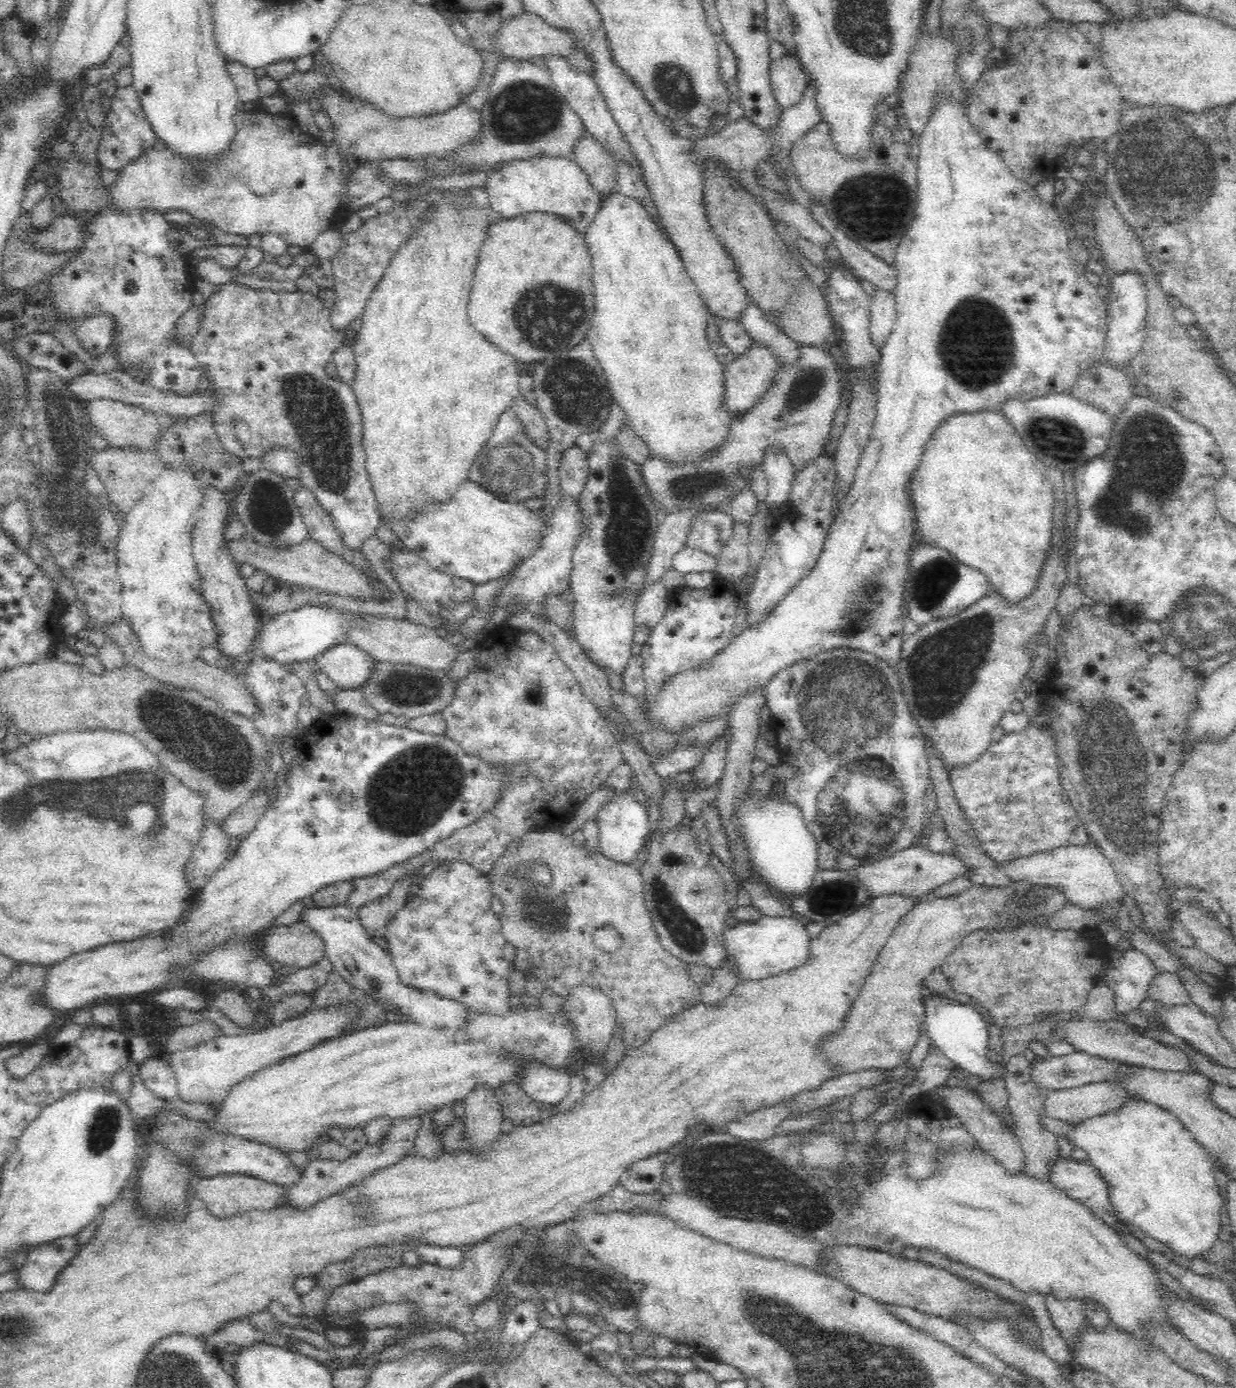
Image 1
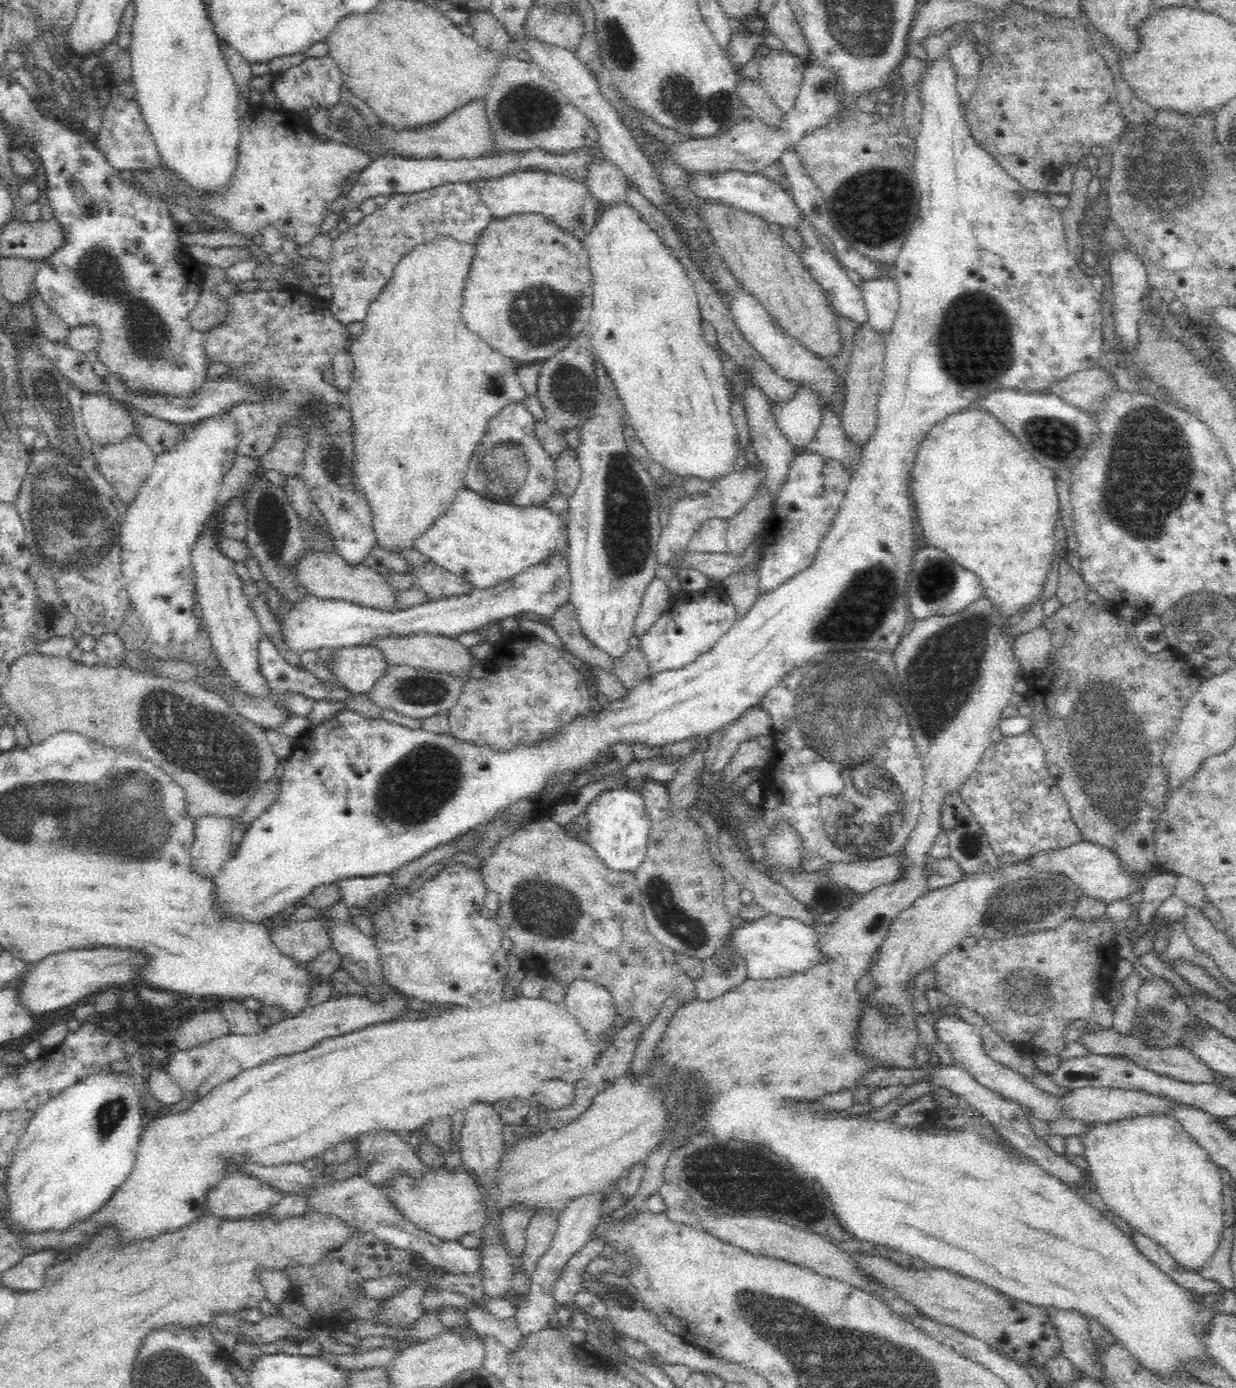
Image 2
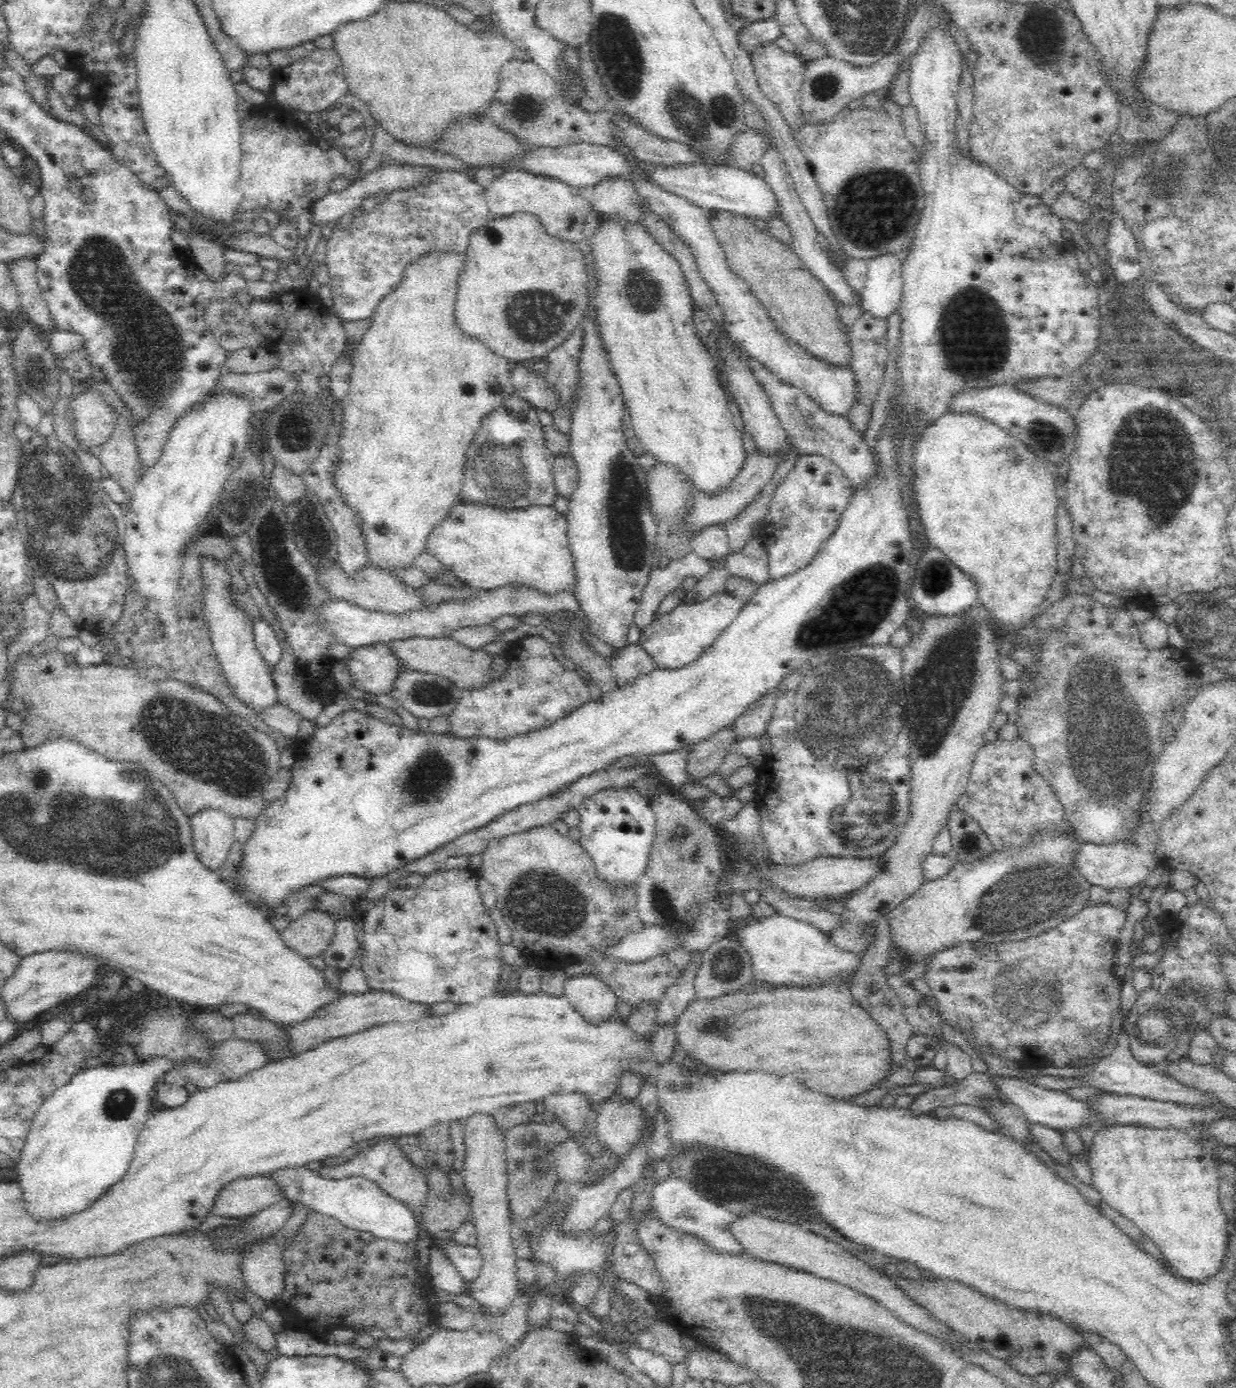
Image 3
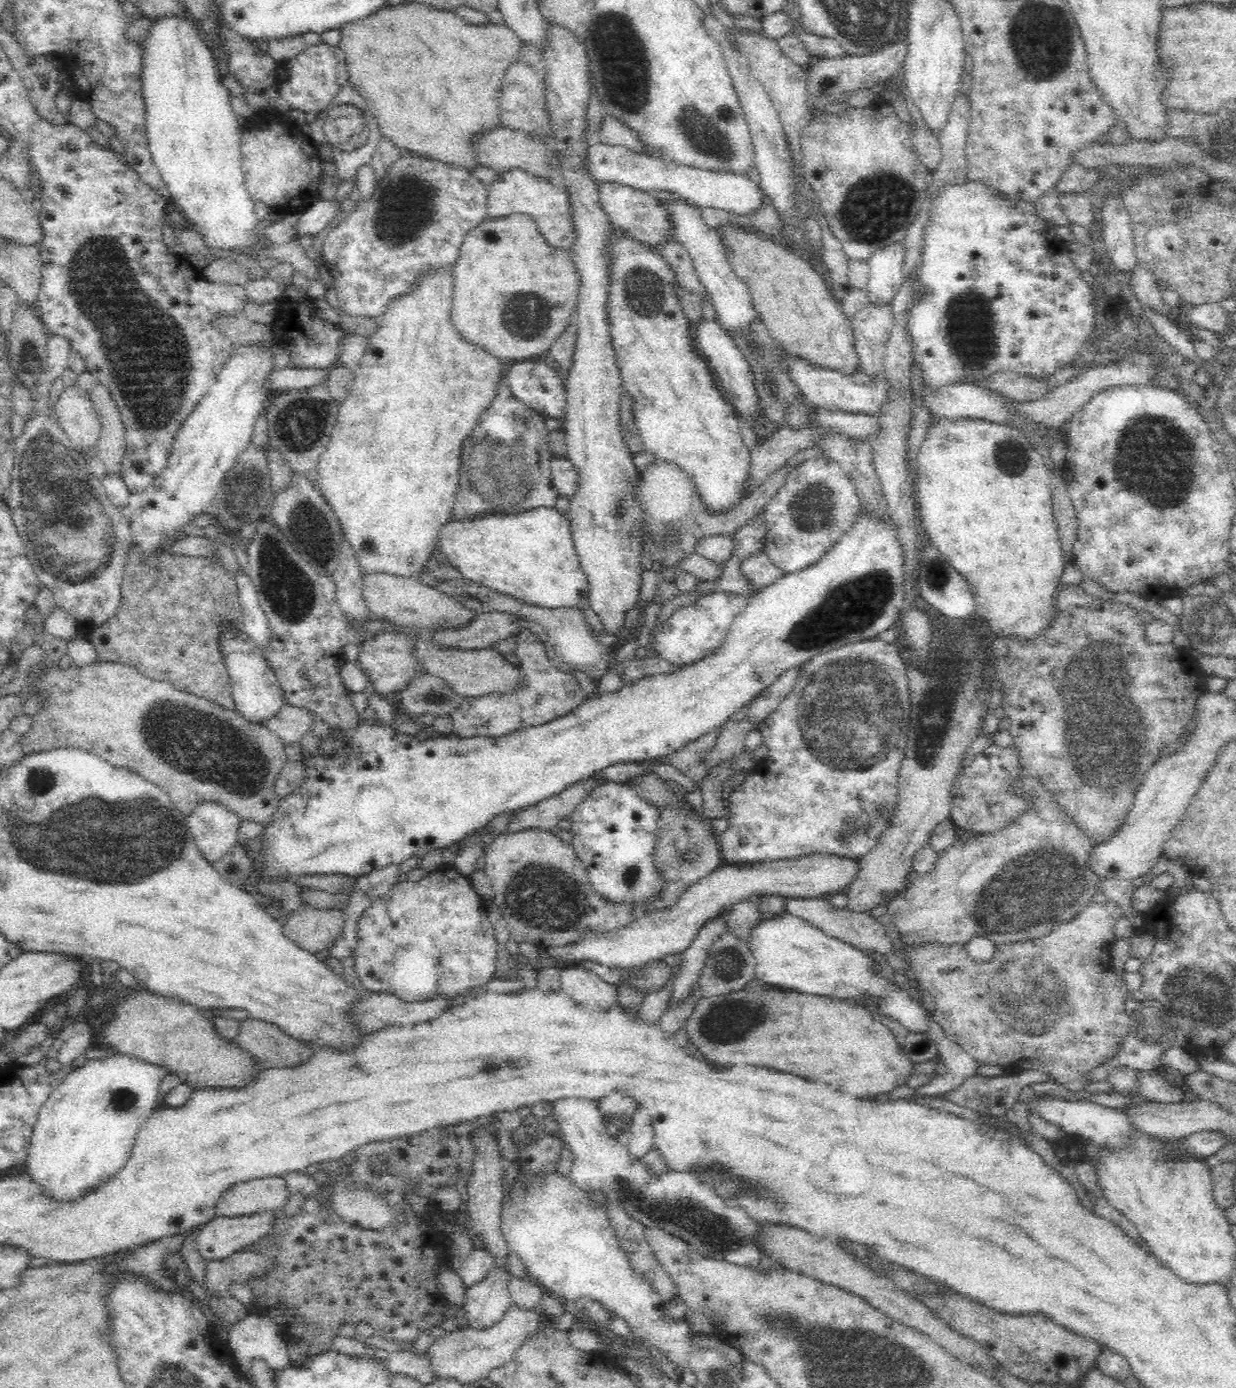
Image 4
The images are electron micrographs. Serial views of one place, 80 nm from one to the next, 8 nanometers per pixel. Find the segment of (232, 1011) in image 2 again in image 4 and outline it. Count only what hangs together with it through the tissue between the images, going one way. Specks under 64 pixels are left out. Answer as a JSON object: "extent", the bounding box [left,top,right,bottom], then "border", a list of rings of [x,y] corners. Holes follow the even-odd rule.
{"extent":[236,1015,314,1069],"border":[[[243,1015],[240,1034],[236,1037],[240,1044],[248,1049],[257,1059],[264,1069],[266,1068],[300,1068],[308,1062],[310,1056],[314,1056],[314,1051],[304,1047],[297,1040],[282,1034],[274,1024],[270,1024],[258,1019],[247,1018]]]}

